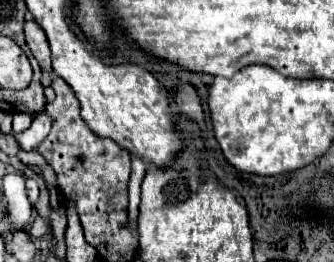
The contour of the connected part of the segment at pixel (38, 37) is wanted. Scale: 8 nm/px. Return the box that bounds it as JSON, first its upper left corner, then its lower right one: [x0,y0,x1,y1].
[25,20,55,86]

